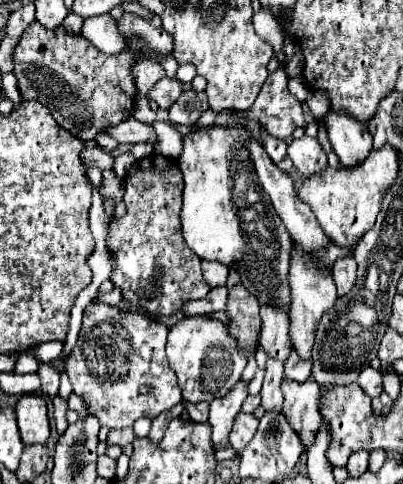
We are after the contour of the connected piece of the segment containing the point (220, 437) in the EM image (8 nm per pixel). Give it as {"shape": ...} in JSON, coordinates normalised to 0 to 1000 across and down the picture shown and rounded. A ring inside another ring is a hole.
{"shape":[[[591,789],[566,818],[546,822],[546,826],[531,826],[521,835],[521,880],[526,880],[526,921],[536,930],[536,950],[551,955],[551,950],[576,950],[586,946],[581,942],[581,930],[566,913],[566,897],[576,888],[576,872],[586,864],[586,855],[596,851],[596,839],[600,831],[610,826],[615,818],[615,802],[605,789]]]}

